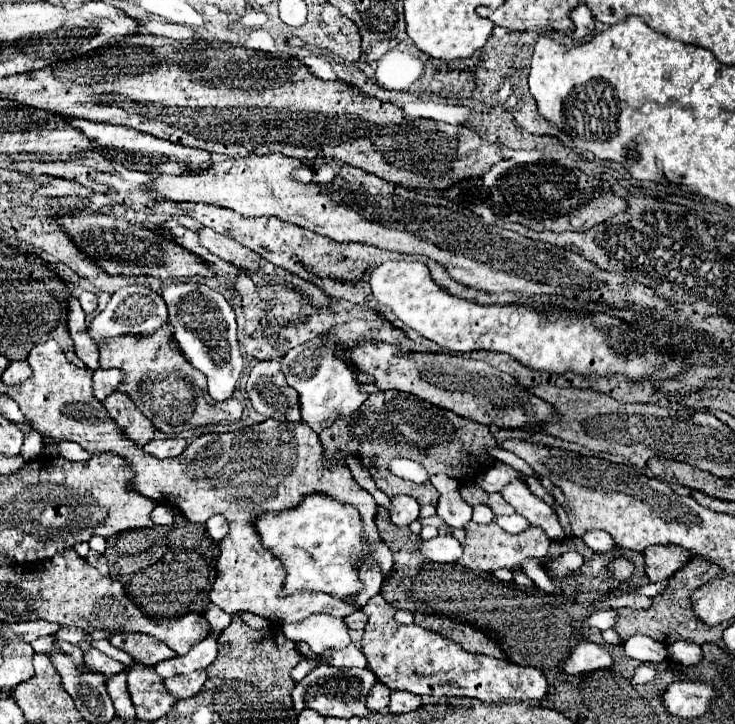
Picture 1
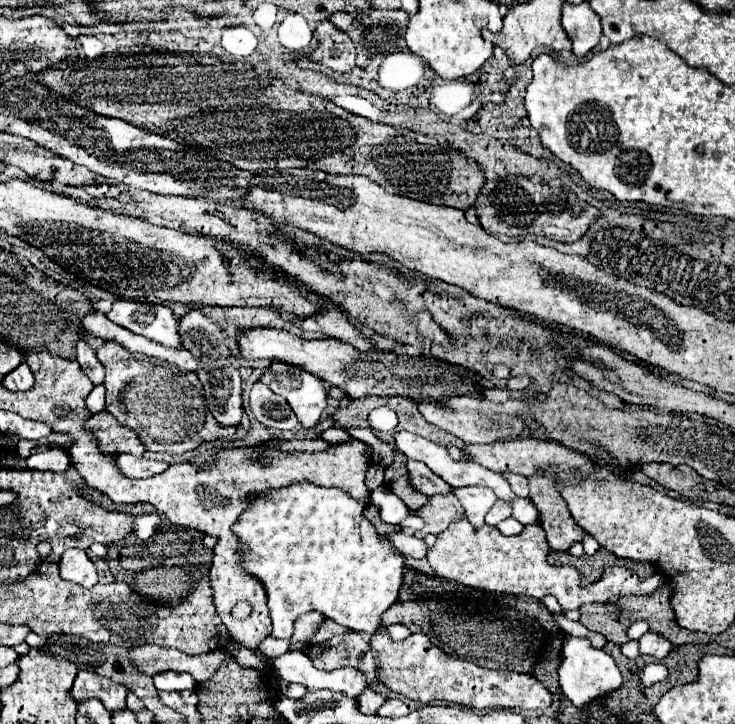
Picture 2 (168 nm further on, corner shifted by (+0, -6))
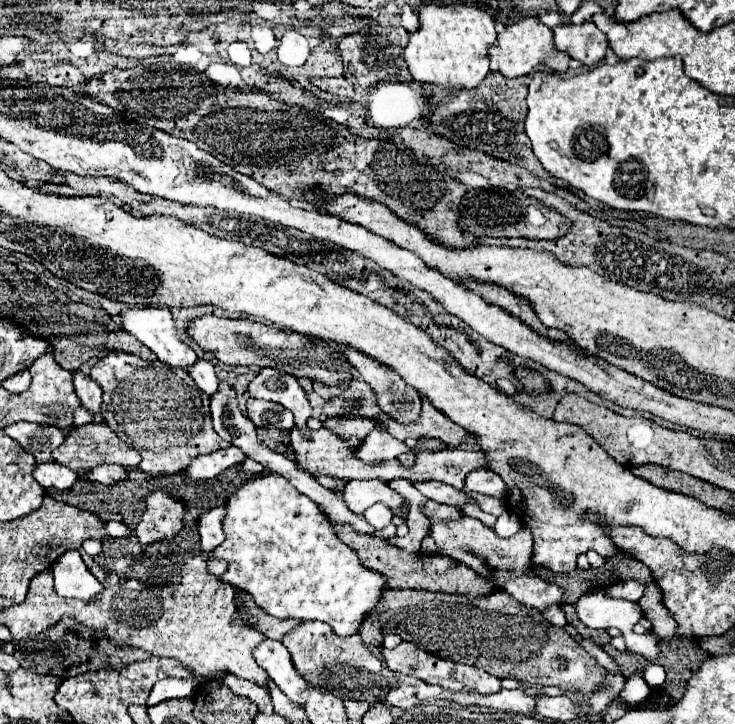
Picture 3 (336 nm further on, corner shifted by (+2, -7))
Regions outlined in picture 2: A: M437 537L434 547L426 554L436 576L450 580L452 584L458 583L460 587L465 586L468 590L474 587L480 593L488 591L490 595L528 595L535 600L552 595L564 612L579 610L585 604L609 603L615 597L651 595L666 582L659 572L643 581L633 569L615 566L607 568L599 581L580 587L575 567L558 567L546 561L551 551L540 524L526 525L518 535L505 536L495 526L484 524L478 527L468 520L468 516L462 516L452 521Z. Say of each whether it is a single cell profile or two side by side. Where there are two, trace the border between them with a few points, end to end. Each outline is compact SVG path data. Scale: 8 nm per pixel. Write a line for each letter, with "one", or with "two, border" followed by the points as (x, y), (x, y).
A: one

